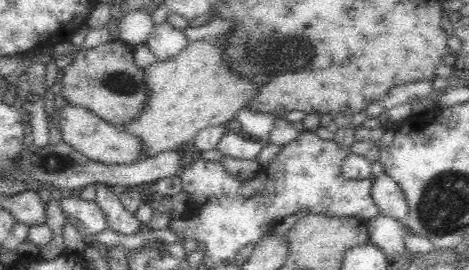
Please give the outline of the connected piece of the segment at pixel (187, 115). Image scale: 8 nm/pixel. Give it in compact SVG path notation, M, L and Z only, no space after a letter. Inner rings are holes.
M203 39L189 43L174 58L153 62L144 69L148 96L142 112L119 128L144 143L144 156L185 149L200 130L227 124L256 96L256 86L233 74L224 61L222 41Z

